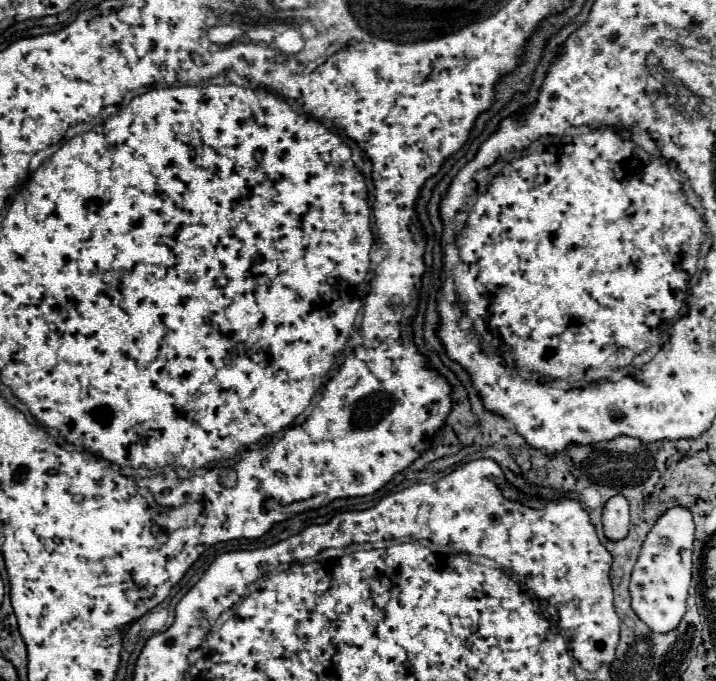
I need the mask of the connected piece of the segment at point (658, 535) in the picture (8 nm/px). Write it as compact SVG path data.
M676 506L670 508L654 524L646 536L640 556L630 576L632 610L652 632L672 632L678 628L686 614L688 586L692 574L692 542L694 542L694 520L690 510Z

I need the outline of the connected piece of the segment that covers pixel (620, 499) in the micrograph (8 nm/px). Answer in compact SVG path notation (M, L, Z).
M622 494L610 498L604 506L602 526L608 540L624 540L630 532L630 510Z

